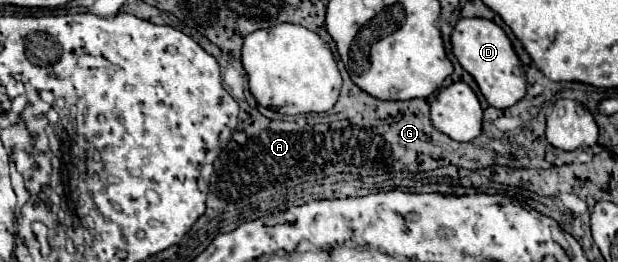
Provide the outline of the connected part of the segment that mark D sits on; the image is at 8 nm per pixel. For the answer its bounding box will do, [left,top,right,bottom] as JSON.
[451,17,527,109]

